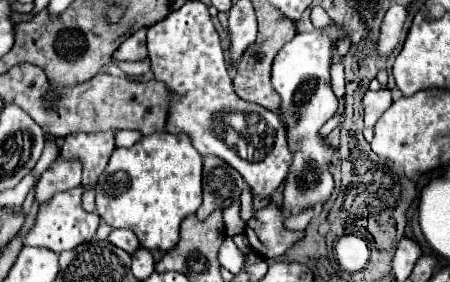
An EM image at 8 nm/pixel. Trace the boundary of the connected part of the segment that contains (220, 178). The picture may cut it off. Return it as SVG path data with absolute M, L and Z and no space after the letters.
M215 155L203 157L203 203L197 209L197 217L205 219L215 207L227 207L239 199L245 181L239 171L227 165Z

